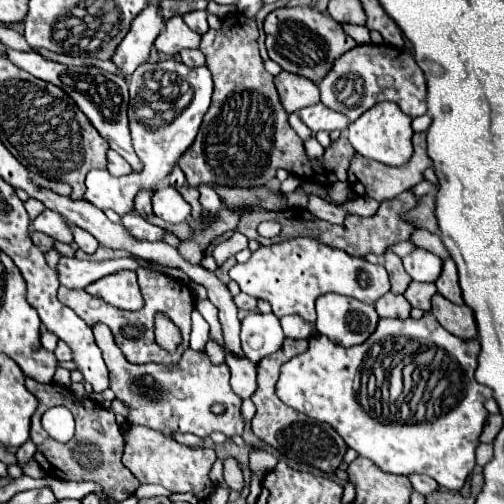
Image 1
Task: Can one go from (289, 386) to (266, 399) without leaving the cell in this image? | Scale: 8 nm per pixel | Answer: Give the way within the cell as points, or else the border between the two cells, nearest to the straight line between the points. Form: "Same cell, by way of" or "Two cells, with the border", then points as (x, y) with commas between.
Two cells, with the border (293, 359), (282, 365), (275, 390), (278, 397), (288, 407), (300, 412)

